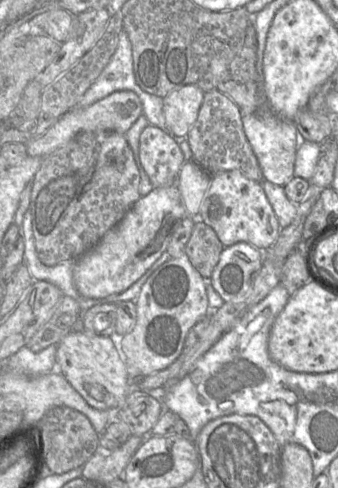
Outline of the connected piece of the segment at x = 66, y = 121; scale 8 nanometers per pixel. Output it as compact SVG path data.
M130 90L113 92L89 106L74 107L64 113L43 135L30 139L26 144L27 154L44 158L83 131L107 130L125 134L142 113L142 103L135 92Z

